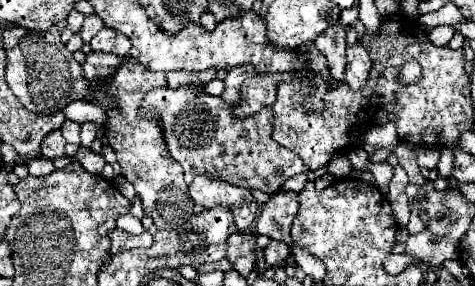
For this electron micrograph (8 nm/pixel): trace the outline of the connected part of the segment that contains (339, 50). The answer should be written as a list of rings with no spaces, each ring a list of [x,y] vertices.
[[[332,25],[332,29],[328,29],[328,33],[322,33],[316,39],[316,47],[318,51],[326,57],[328,61],[328,69],[330,69],[330,77],[344,81],[346,77],[346,48],[347,43],[346,31],[342,25]]]

